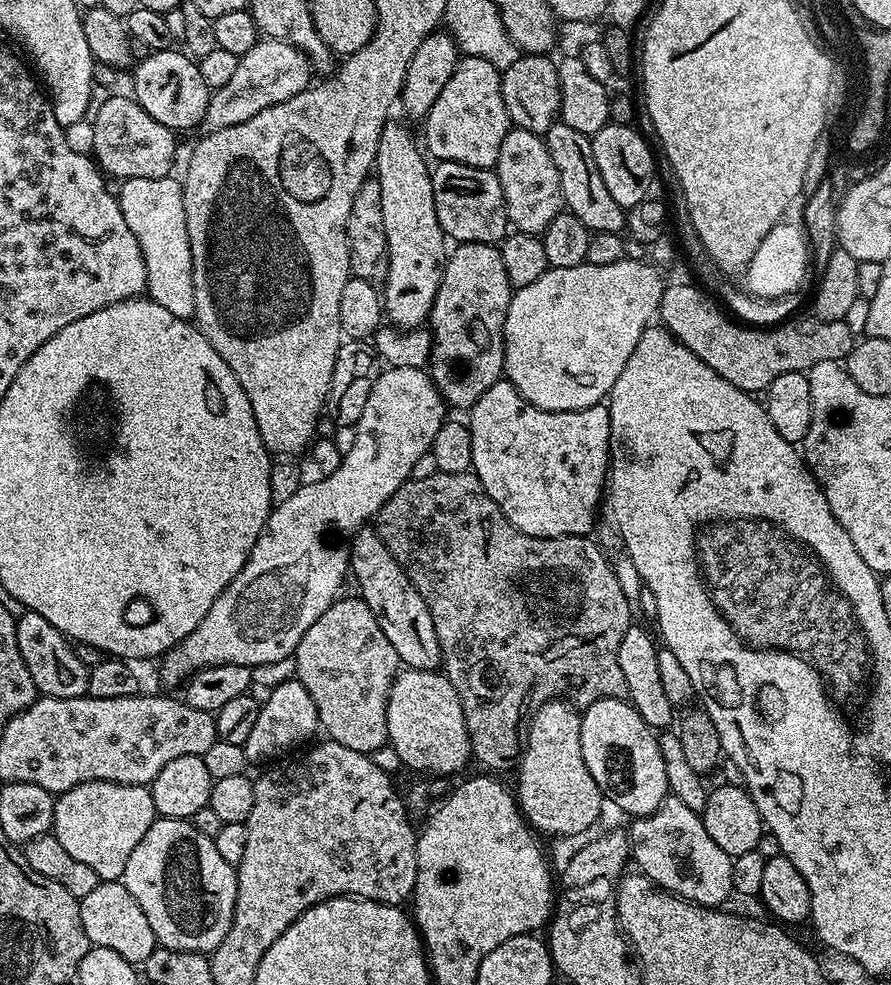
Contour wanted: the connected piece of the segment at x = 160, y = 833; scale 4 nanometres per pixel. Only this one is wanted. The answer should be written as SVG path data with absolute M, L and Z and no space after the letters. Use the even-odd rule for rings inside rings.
M156 819L150 830L146 830L142 842L134 846L126 862L122 883L126 890L130 890L134 902L142 906L142 914L146 914L146 919L150 921L150 930L154 930L159 947L211 954L230 930L236 905L235 867L226 862L222 854L218 854L215 839L198 834L198 830L188 820Z

